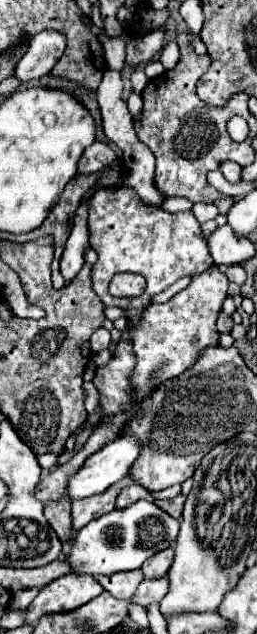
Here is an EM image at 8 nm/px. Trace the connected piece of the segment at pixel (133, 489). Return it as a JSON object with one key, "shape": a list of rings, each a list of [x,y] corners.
{"shape":[[[130,485],[128,489],[124,489],[124,491],[120,493],[120,497],[118,497],[118,501],[116,501],[116,507],[122,509],[122,507],[128,507],[128,505],[140,501],[140,499],[154,501],[154,497],[152,497],[152,493],[150,493],[148,489],[144,489],[142,485]]]}

